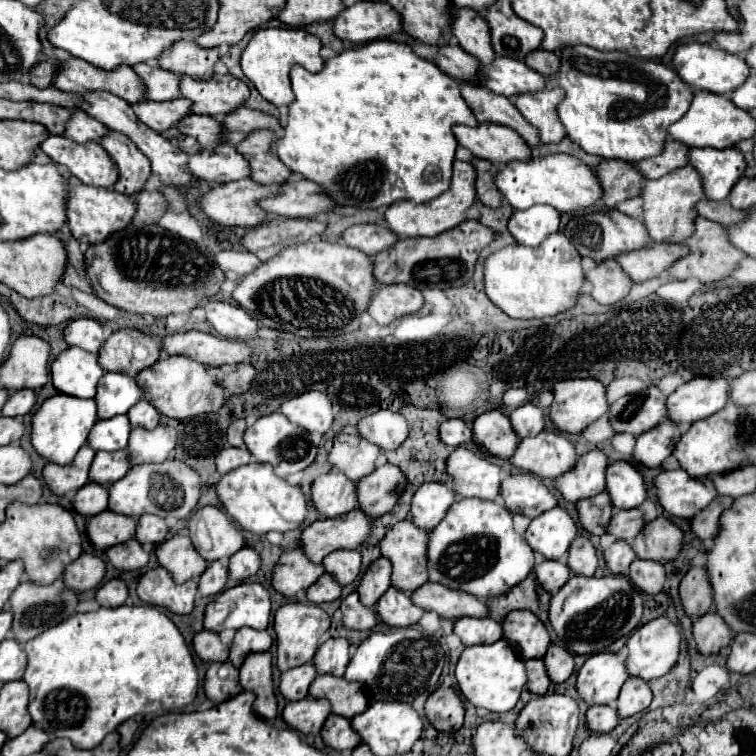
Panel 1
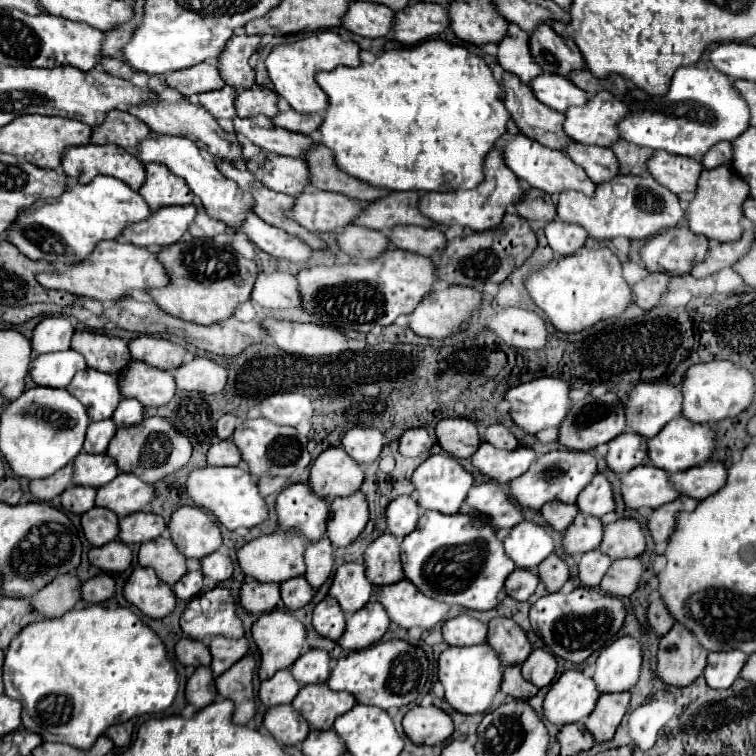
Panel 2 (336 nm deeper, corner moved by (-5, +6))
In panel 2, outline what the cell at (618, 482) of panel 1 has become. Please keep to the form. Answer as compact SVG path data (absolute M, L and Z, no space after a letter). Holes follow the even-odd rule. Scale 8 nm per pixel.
M597 474L589 484L589 488L585 488L585 492L581 492L581 496L577 498L577 506L581 512L597 518L605 516L607 512L613 512L615 498L611 482L603 474Z

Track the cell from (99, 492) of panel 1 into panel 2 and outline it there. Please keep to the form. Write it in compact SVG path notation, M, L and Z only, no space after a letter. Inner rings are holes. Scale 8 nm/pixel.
M71 486L61 494L61 504L73 514L85 514L95 506L95 494L97 490L93 490L91 486Z

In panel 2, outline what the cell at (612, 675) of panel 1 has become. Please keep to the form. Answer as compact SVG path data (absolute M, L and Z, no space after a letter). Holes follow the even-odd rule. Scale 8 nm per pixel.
M565 670L549 688L543 702L545 718L557 726L585 722L595 710L601 692L583 670Z

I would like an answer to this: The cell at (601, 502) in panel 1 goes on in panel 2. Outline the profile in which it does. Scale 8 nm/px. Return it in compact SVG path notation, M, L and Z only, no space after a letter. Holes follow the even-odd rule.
M549 502L545 504L545 508L541 508L543 518L557 530L557 532L565 532L569 528L569 524L573 522L573 518L579 514L577 504L563 504L563 502Z

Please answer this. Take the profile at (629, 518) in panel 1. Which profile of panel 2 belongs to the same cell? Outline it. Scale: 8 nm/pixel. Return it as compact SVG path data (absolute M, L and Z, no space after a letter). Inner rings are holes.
M577 514L575 522L567 528L567 534L563 536L563 544L569 554L581 556L583 552L599 548L603 540L603 522L595 516Z

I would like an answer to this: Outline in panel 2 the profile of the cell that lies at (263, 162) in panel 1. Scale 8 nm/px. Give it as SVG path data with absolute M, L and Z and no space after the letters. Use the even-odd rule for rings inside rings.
M323 144L309 148L305 152L303 160L307 162L307 168L309 168L309 184L317 190L339 192L339 194L345 194L351 200L359 200L359 202L377 200L377 198L389 194L389 190L377 190L377 188L341 172L333 164L331 152Z

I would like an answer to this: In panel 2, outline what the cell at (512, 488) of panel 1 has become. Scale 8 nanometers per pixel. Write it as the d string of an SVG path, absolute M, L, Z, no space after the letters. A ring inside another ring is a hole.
M483 482L469 490L461 512L473 516L485 516L497 528L513 528L523 522L523 514L517 504L495 482Z

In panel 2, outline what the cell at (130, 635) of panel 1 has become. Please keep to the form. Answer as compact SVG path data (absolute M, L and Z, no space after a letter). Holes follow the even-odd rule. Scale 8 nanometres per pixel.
M99 604L71 610L61 618L33 622L21 630L7 648L3 682L5 694L25 706L25 712L37 724L37 732L43 740L65 742L81 750L89 750L95 740L117 722L167 710L179 690L175 664L161 638L141 622L133 610L105 608Z

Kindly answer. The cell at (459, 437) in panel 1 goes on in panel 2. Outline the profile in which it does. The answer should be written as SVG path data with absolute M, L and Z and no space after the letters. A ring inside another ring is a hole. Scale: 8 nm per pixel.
M411 428L411 430L405 430L405 434L399 438L397 450L403 456L415 458L421 454L427 454L433 444L437 444L435 432L429 432L427 428Z

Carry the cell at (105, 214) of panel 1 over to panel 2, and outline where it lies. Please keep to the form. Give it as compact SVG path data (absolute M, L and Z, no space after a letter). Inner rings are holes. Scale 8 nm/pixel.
M195 204L165 206L149 214L149 218L129 224L121 240L135 246L169 246L183 238L195 218Z

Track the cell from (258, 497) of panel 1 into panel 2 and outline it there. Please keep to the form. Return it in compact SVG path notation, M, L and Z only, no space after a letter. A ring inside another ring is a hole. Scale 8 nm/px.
M205 466L193 470L187 480L187 494L193 498L197 506L211 512L219 520L219 524L223 524L227 530L253 528L269 518L269 508L265 498L259 494L257 478L251 476L247 466L225 466L225 468Z

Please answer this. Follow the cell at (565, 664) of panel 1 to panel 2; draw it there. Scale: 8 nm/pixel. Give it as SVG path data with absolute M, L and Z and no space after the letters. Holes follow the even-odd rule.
M537 648L531 652L531 656L521 664L523 668L523 676L537 684L539 688L543 686L549 686L553 680L555 680L555 674L557 674L557 660L551 652L543 650L543 648Z

